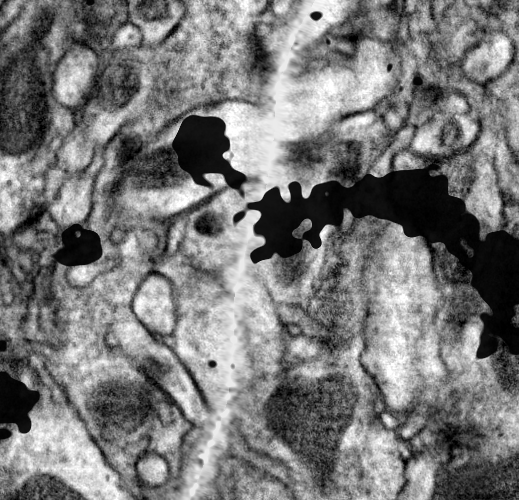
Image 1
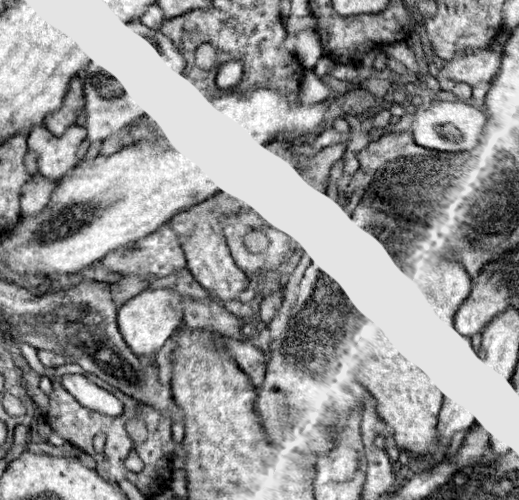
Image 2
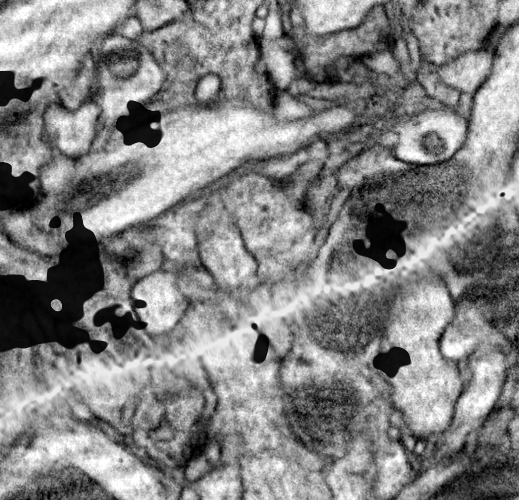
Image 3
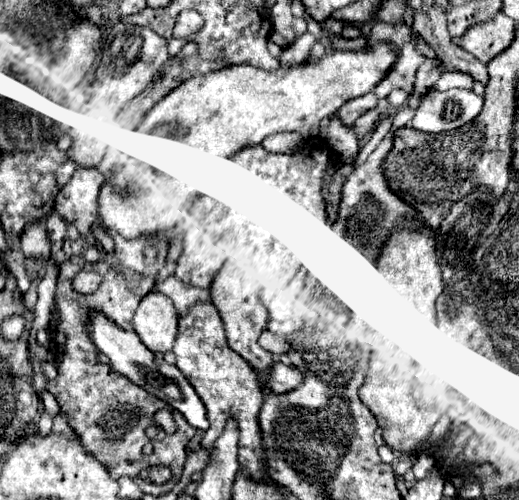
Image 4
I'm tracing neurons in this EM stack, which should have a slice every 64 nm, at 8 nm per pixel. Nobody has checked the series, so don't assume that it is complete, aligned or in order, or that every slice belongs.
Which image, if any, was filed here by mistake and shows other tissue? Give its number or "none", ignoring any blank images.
none

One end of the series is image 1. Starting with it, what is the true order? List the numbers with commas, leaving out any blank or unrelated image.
1, 4, 3, 2

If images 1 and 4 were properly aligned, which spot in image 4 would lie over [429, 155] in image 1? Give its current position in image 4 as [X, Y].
[432, 134]

